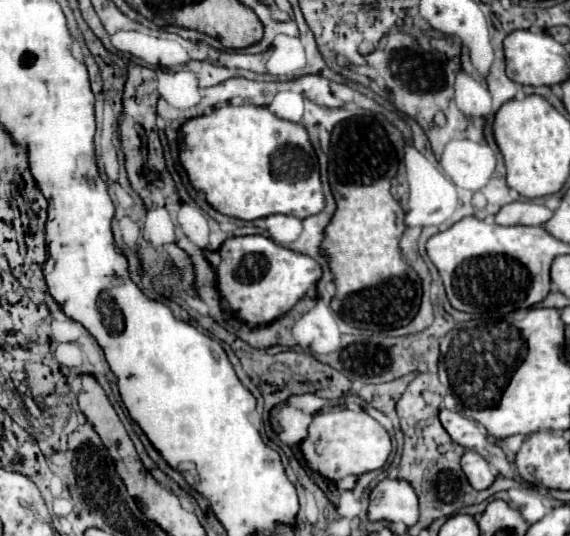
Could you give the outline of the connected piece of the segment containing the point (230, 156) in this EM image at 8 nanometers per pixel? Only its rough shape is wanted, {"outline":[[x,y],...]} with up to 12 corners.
{"outline":[[224,106],[180,128],[206,202],[240,220],[324,208],[304,126]]}

